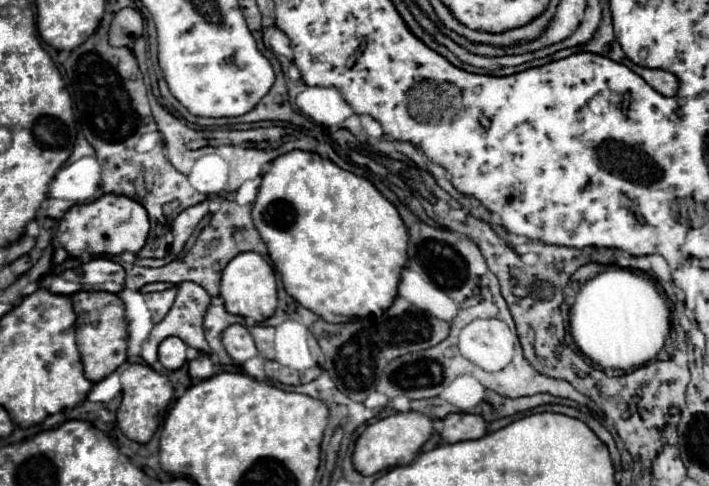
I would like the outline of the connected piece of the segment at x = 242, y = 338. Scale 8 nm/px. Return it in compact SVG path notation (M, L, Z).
M231 325L223 331L223 347L233 357L237 365L243 365L251 357L257 355L257 347L253 343L251 333L243 325Z

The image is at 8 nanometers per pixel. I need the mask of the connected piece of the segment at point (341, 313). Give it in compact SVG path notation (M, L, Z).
M289 151L285 155L279 155L271 163L269 171L263 175L263 181L261 181L257 199L253 203L253 213L251 215L253 215L253 223L255 223L257 231L261 233L263 243L269 249L269 257L273 261L273 267L281 275L285 291L295 301L299 301L303 307L307 307L309 311L317 313L319 317L323 317L329 323L341 323L341 321L349 321L353 317L367 317L367 315L381 317L393 305L393 301L397 297L397 283L399 283L399 277L401 277L401 269L407 263L407 229L405 229L397 209L367 179L337 167L333 161L323 159L317 153L311 153L311 151Z

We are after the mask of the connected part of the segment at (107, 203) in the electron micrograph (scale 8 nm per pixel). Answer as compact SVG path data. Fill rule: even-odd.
M103 195L97 201L73 205L57 227L57 243L71 255L79 257L81 253L91 255L119 255L119 253L137 253L147 239L149 217L141 203L123 197L123 195Z

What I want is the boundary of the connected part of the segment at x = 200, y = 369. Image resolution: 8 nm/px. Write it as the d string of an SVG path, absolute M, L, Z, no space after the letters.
M199 353L197 359L189 361L189 375L193 379L209 379L215 375L215 365L207 353Z

